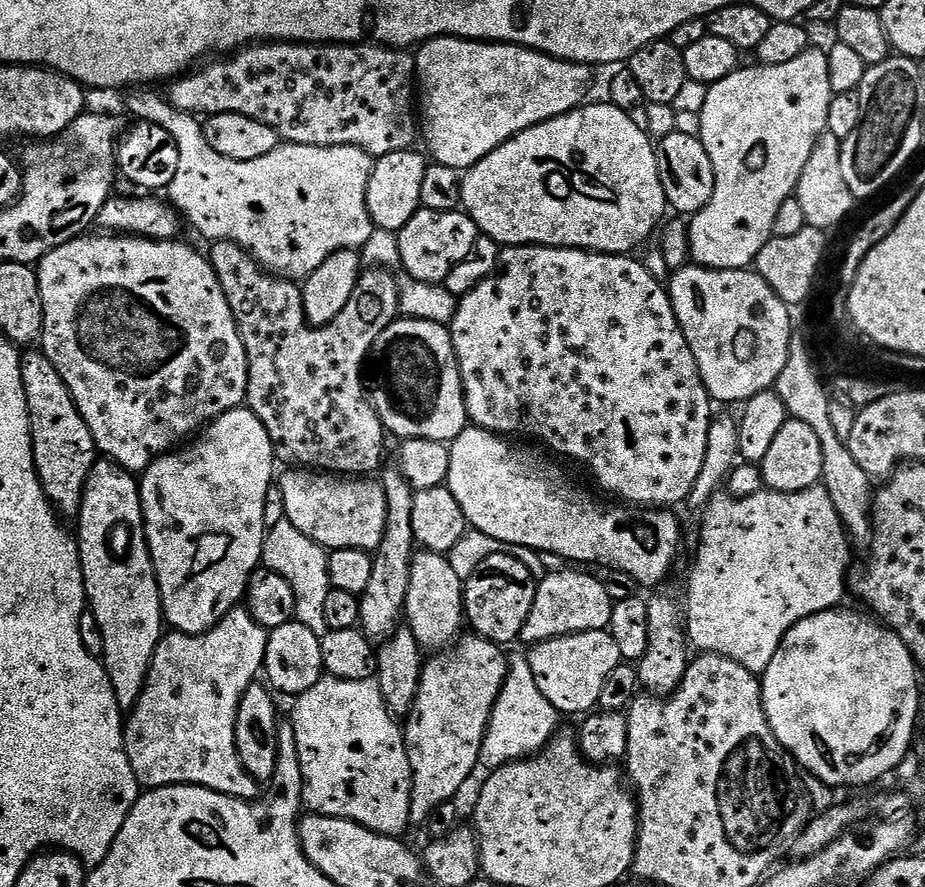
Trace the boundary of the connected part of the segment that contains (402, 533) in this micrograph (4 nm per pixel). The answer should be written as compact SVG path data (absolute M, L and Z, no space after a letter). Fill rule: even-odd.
M385 467L383 469L384 477L382 483L384 485L384 493L386 494L386 530L382 542L377 546L372 557L372 569L370 570L370 583L366 586L364 595L360 597L360 623L365 636L373 642L383 642L389 636L396 633L398 625L404 616L404 603L406 602L406 594L410 590L410 566L412 558L417 551L418 545L414 538L414 498L416 492L410 486L408 479L400 473L399 467Z

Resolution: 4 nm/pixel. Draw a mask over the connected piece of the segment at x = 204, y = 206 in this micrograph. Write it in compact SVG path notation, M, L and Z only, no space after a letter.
M136 86L125 91L123 93L124 108L130 115L136 116L132 118L137 121L145 120L170 130L174 142L178 142L178 170L174 173L174 182L170 182L170 186L166 189L166 196L181 217L187 223L189 220L192 223L193 230L201 232L208 239L208 242L232 240L235 244L247 250L261 268L277 276L283 276L297 282L303 281L314 270L318 270L318 266L322 266L322 262L326 262L326 258L330 258L330 254L363 248L366 238L370 238L370 234L374 230L374 225L366 206L366 190L368 189L374 163L374 157L369 152L362 150L358 146L306 146L305 144L284 142L281 143L280 147L270 150L270 154L265 154L263 158L254 158L250 162L238 162L234 158L222 158L222 154L218 154L218 150L214 150L214 146L210 146L210 142L206 142L204 125L193 113L178 111L174 105L168 103L161 93L159 96L158 93L152 91L156 90L149 90L144 86Z

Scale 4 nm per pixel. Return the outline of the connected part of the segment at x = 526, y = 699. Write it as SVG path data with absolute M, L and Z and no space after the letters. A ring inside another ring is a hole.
M512 651L508 657L508 672L502 693L491 712L487 732L483 736L480 764L486 770L501 768L516 760L533 757L549 743L557 733L560 713L550 705L534 679L527 655Z

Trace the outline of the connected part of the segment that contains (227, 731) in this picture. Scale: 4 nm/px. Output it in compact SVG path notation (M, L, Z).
M237 606L208 632L186 634L175 630L161 635L154 650L152 665L138 702L127 713L124 725L124 749L130 758L141 789L165 788L175 784L197 784L218 794L239 800L255 801L261 785L242 766L236 745L238 706L246 690L261 675L269 629L254 619L247 607Z

